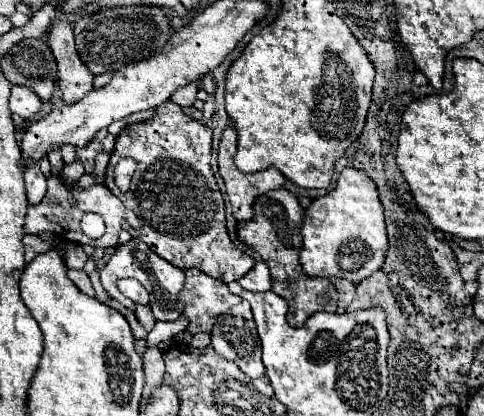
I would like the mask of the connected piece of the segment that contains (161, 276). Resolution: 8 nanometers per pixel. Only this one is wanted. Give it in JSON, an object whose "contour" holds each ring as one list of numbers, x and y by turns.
{"contour":[[131,239,127,245,117,247,115,255,109,259,109,263,103,267,101,275,101,283,107,289,107,293,111,295,112,299,117,300,121,305,125,305,129,311,133,311,135,303,126,298,117,288,117,279,119,277,133,277,137,279,147,293,157,293,159,291,159,311,153,311,157,321,175,321,183,315,183,309,175,309,175,305,179,303,179,291,183,289,183,281,185,281,185,273,177,267,173,267,171,263,167,263,165,259,157,257,147,245,143,245,143,241]]}

